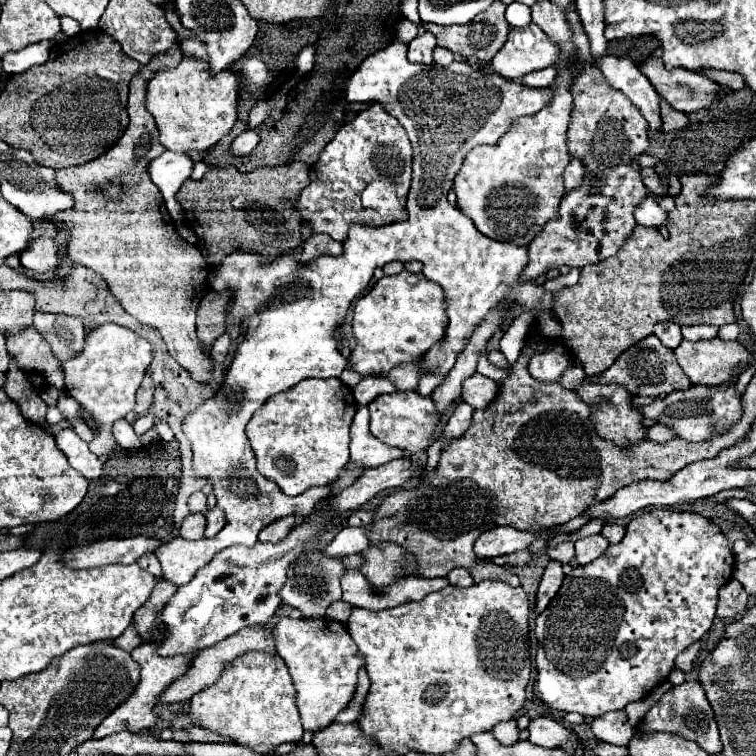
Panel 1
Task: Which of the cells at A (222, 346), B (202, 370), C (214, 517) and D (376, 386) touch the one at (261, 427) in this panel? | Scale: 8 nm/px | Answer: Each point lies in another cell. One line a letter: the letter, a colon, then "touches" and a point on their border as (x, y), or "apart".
A: apart
B: apart
C: apart
D: touches (354, 397)

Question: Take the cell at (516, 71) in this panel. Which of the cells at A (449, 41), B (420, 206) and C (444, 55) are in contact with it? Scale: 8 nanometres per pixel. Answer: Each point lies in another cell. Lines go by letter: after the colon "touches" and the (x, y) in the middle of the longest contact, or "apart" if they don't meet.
A: touches (501, 47)
B: touches (503, 76)
C: apart

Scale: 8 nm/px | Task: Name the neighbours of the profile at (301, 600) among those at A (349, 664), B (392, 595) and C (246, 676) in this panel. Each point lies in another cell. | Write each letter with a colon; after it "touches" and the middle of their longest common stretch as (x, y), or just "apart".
A: touches (314, 618)
B: touches (341, 585)
C: apart

